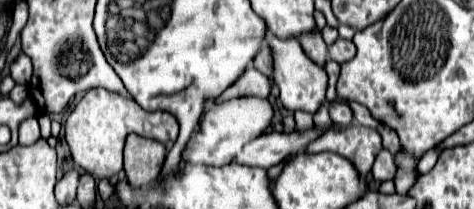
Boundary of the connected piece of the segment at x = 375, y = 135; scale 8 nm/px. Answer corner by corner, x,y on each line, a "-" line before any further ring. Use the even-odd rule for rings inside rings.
350,125
344,131
330,131
318,141
314,141
306,151
332,151
346,157
358,171
358,177
366,177
372,171
372,163
382,149
382,137
376,129

